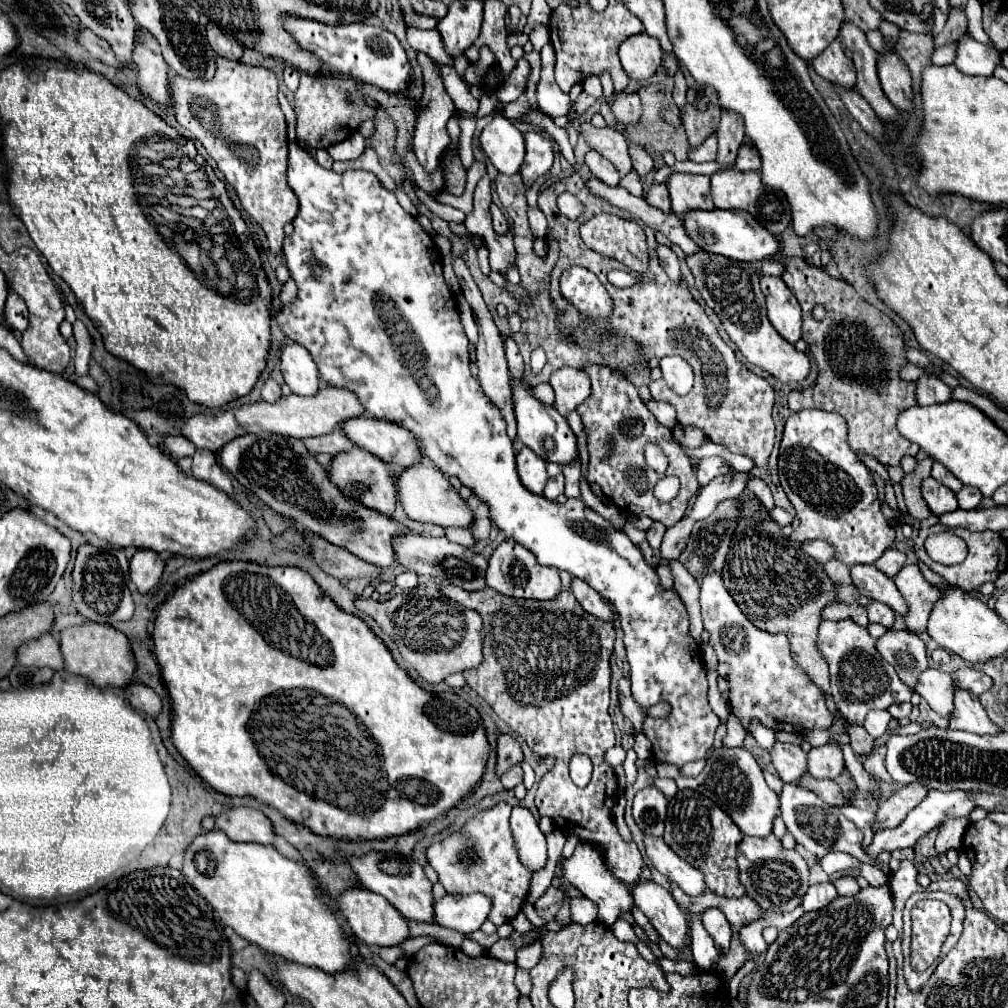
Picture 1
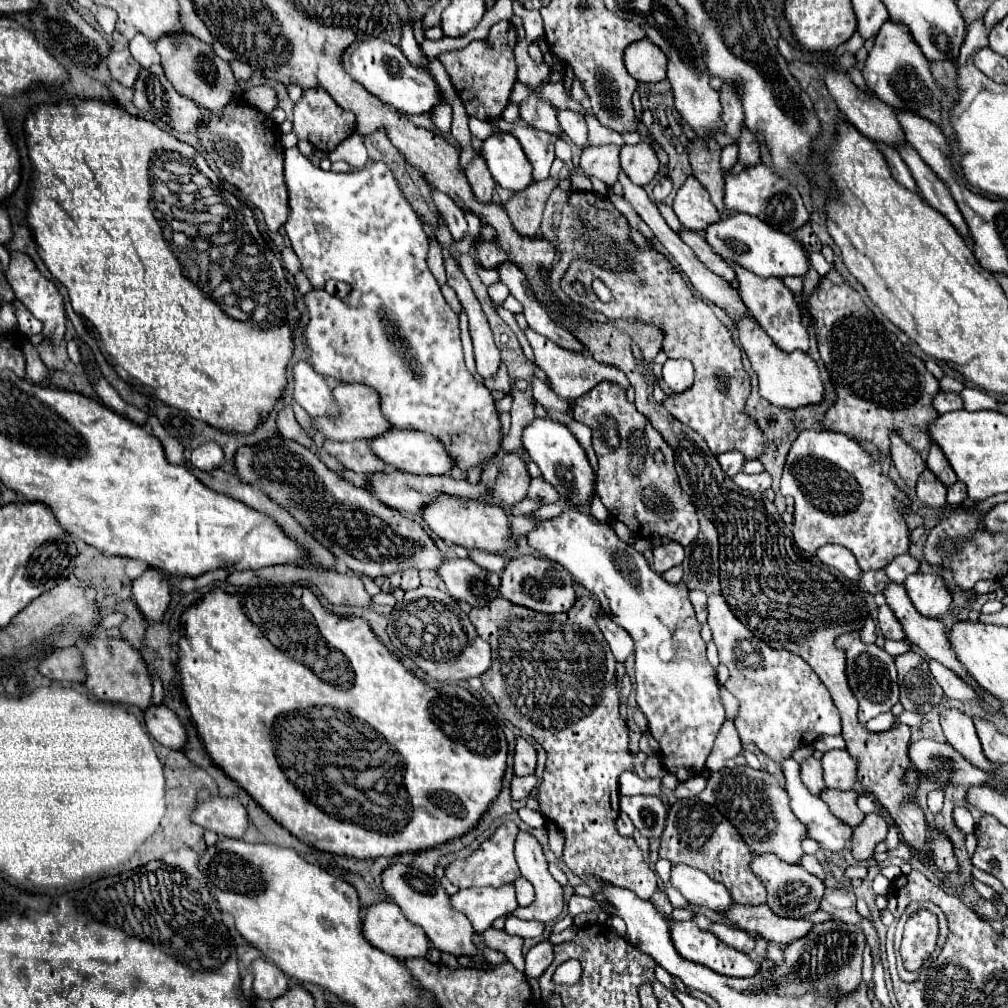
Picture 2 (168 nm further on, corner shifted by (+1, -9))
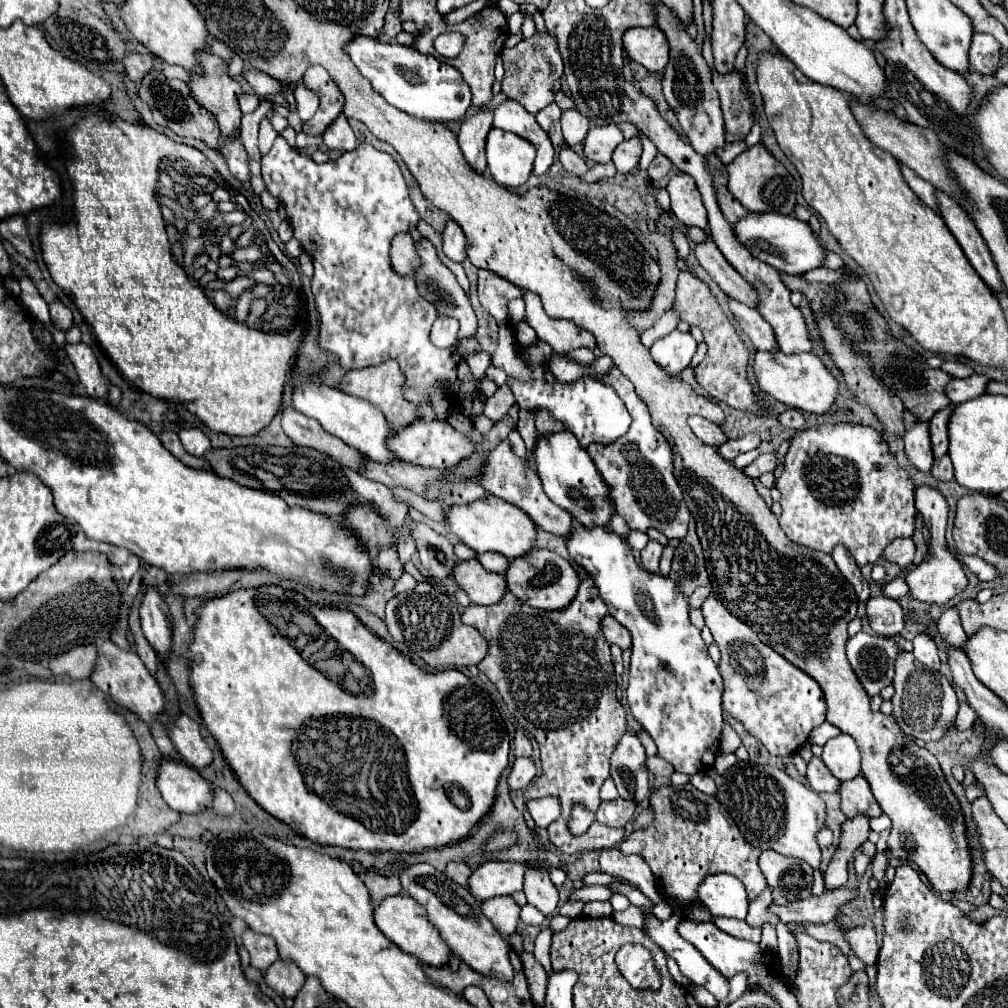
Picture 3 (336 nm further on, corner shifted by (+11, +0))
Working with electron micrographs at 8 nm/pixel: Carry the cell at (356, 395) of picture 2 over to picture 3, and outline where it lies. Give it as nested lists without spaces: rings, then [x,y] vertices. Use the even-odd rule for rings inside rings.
[[[387,359],[387,363],[379,363],[379,365],[373,365],[373,367],[349,371],[341,379],[341,391],[345,391],[347,395],[353,395],[353,397],[367,399],[373,405],[381,407],[381,411],[385,413],[385,417],[387,417],[387,421],[391,423],[393,429],[407,427],[409,423],[421,419],[421,413],[419,413],[417,405],[407,403],[407,399],[403,397],[403,391],[405,391],[405,375],[399,369],[399,363],[393,361],[393,359]]]

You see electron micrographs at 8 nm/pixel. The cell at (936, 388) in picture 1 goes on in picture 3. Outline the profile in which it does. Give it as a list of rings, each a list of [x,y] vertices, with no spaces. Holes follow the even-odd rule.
[[[973,373],[971,377],[965,377],[965,379],[953,379],[945,391],[947,391],[951,403],[959,405],[959,403],[965,403],[969,399],[983,395],[987,389],[987,383],[989,383],[989,379],[985,375]]]

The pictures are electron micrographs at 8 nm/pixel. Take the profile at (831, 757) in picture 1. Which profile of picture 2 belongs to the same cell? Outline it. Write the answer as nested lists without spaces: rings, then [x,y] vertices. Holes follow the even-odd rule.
[[[829,750],[821,756],[823,780],[827,788],[851,790],[857,784],[857,766],[847,750]]]

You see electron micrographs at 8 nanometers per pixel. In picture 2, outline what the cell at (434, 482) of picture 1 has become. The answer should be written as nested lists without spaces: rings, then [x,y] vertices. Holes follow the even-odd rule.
[[[435,496],[427,510],[419,512],[419,516],[425,520],[427,528],[433,530],[441,540],[449,544],[459,544],[463,548],[479,548],[487,552],[503,552],[513,546],[511,530],[509,530],[509,518],[501,506],[493,506],[483,500],[459,500],[459,496]]]

